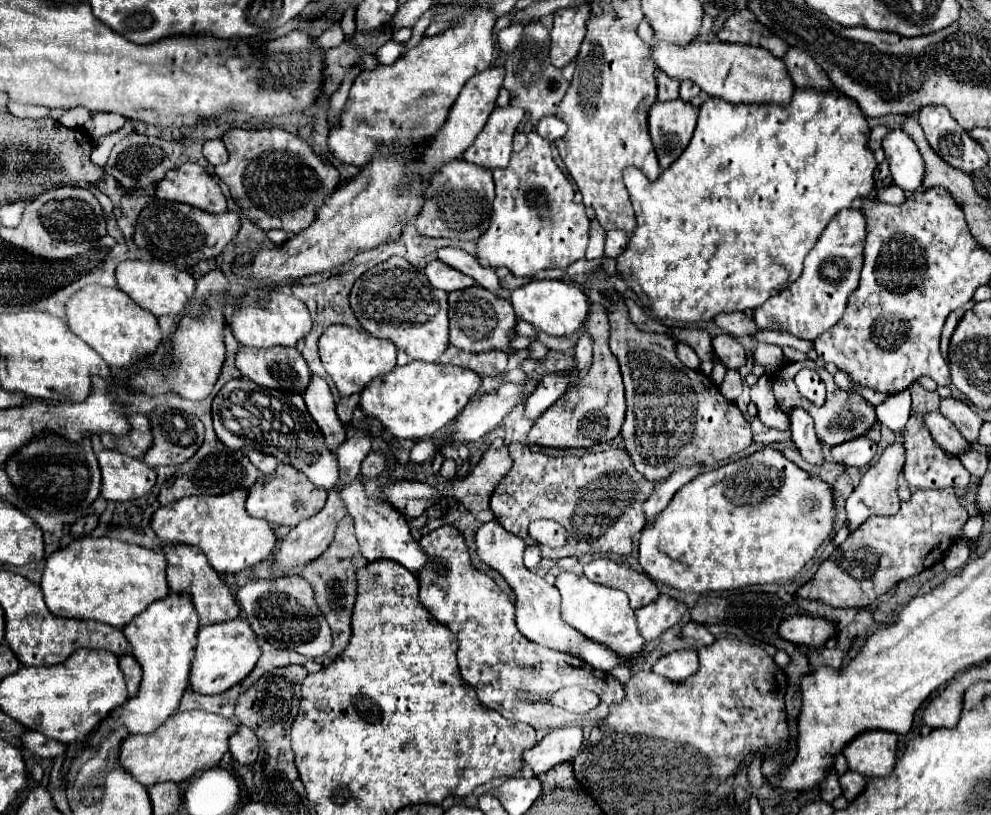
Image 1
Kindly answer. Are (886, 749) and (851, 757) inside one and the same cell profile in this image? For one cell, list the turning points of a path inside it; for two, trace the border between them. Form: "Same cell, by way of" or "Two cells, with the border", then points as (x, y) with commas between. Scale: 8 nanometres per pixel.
Same cell, by way of (867, 756)

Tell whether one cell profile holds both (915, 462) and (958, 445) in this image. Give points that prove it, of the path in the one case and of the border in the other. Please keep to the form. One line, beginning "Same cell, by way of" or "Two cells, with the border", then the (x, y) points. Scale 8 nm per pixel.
Two cells, with the border (920, 415), (922, 423), (932, 434), (937, 446), (940, 446), (950, 455), (958, 456)

